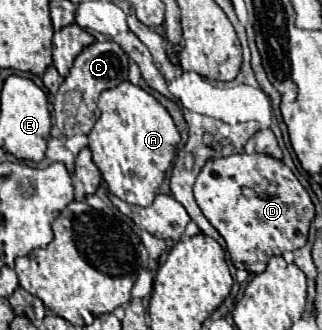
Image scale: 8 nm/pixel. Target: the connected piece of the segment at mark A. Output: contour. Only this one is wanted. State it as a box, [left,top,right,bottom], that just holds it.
[88,81,180,207]

